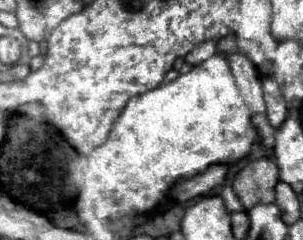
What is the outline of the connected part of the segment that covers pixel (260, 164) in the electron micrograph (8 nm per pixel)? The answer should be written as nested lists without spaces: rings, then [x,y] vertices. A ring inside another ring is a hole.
[[[260,157],[260,159],[254,159],[250,161],[234,179],[232,187],[234,187],[234,193],[238,195],[238,199],[244,203],[246,209],[250,209],[252,205],[256,203],[274,203],[274,197],[276,197],[276,187],[278,183],[278,165],[272,157]]]

